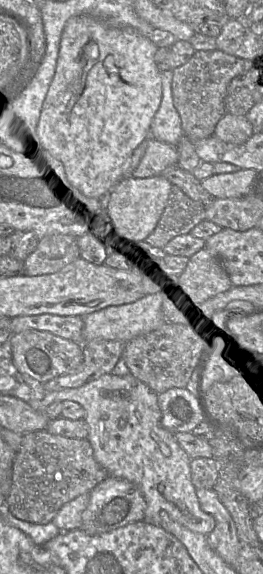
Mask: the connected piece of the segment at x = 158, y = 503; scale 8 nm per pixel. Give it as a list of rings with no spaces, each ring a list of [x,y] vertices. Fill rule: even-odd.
[[[16,372],[16,379],[30,387],[28,404],[37,411],[43,412],[54,401],[66,400],[76,402],[84,408],[84,420],[88,425],[87,440],[93,449],[95,460],[107,470],[109,476],[125,479],[138,487],[146,502],[144,521],[159,525],[160,512],[165,511],[171,519],[193,532],[208,536],[214,530],[215,519],[202,510],[191,480],[191,458],[178,444],[175,435],[160,424],[158,394],[147,384],[131,373],[124,376],[109,373],[78,388],[49,391],[45,389],[44,383],[27,374]]]

